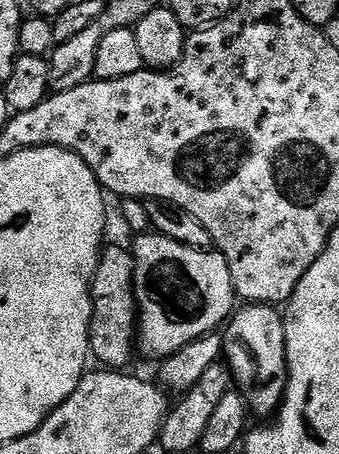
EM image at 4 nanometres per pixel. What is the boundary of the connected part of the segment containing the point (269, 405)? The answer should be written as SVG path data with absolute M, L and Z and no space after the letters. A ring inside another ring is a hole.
M246 304L239 307L225 325L222 350L224 363L230 369L237 391L245 396L249 411L259 412L262 416L269 412L270 415L277 413L286 393L286 321L283 313L269 304Z

